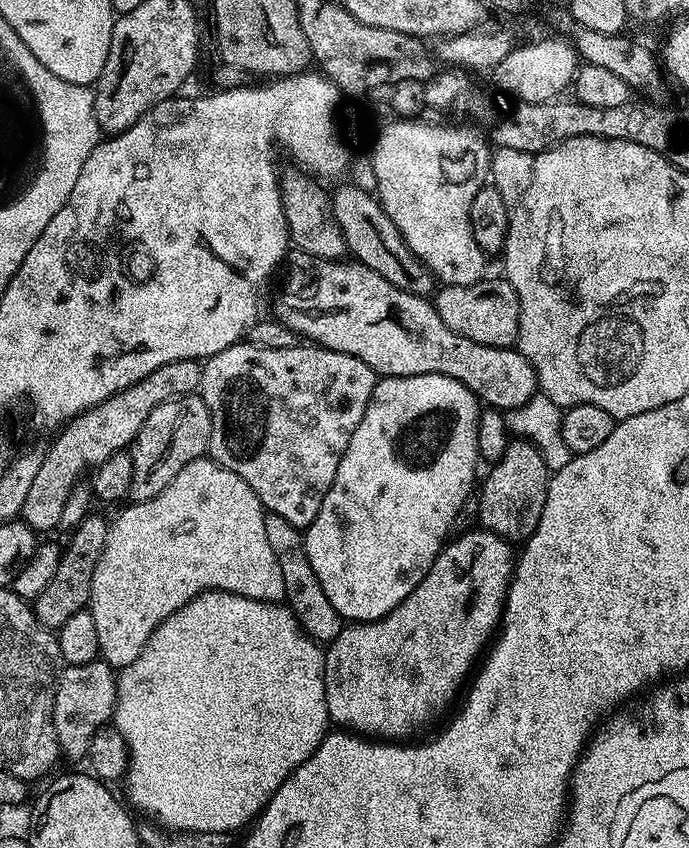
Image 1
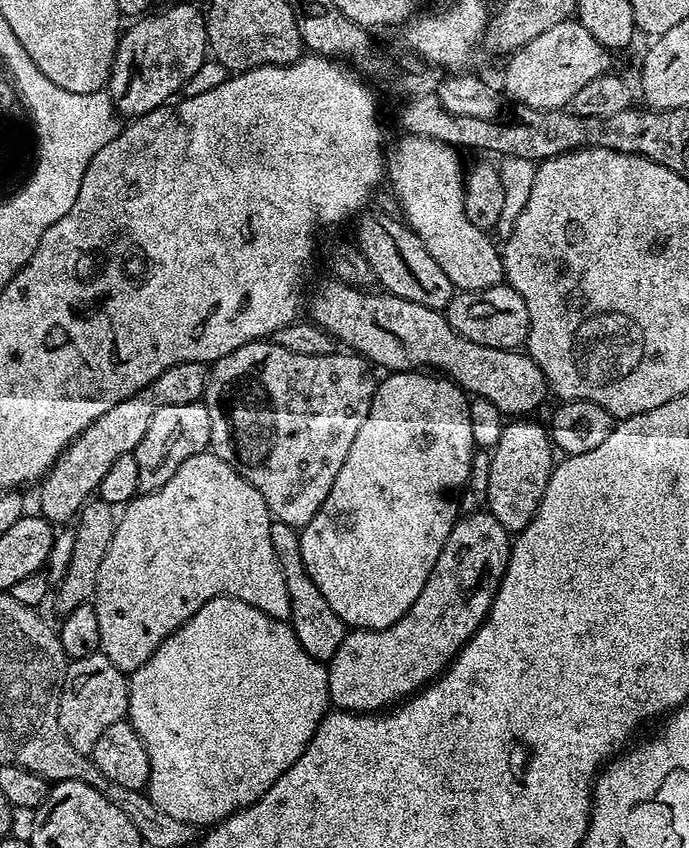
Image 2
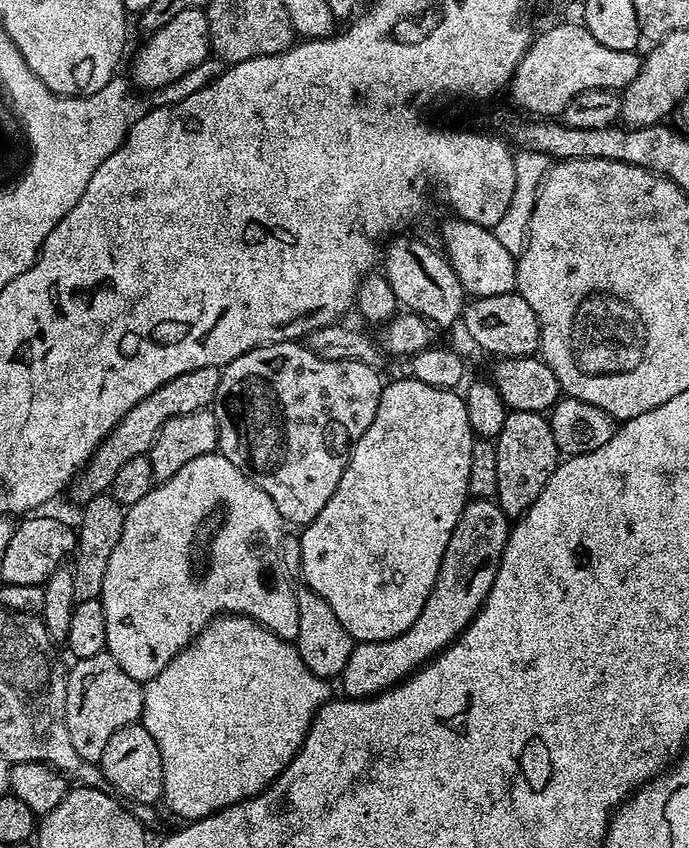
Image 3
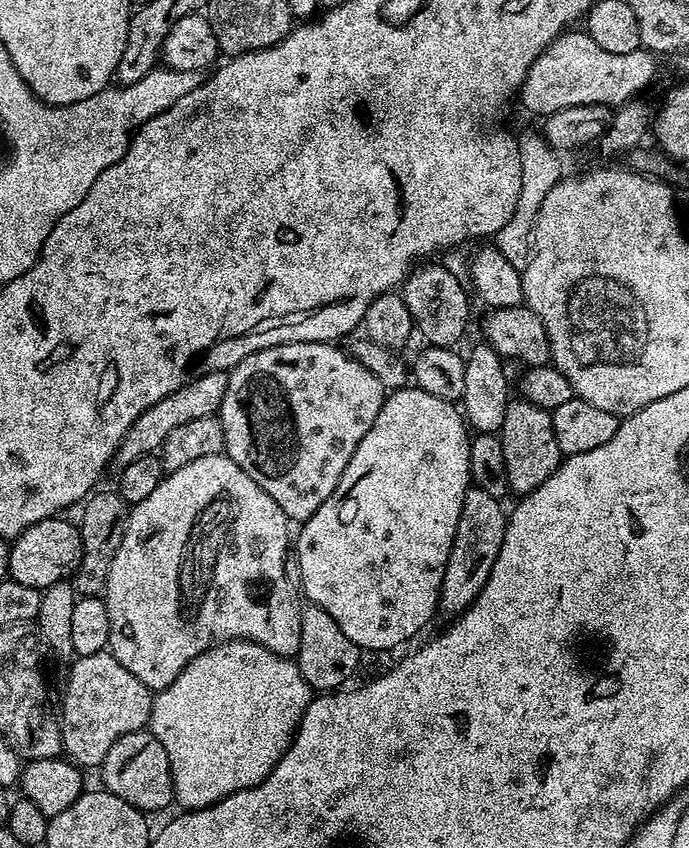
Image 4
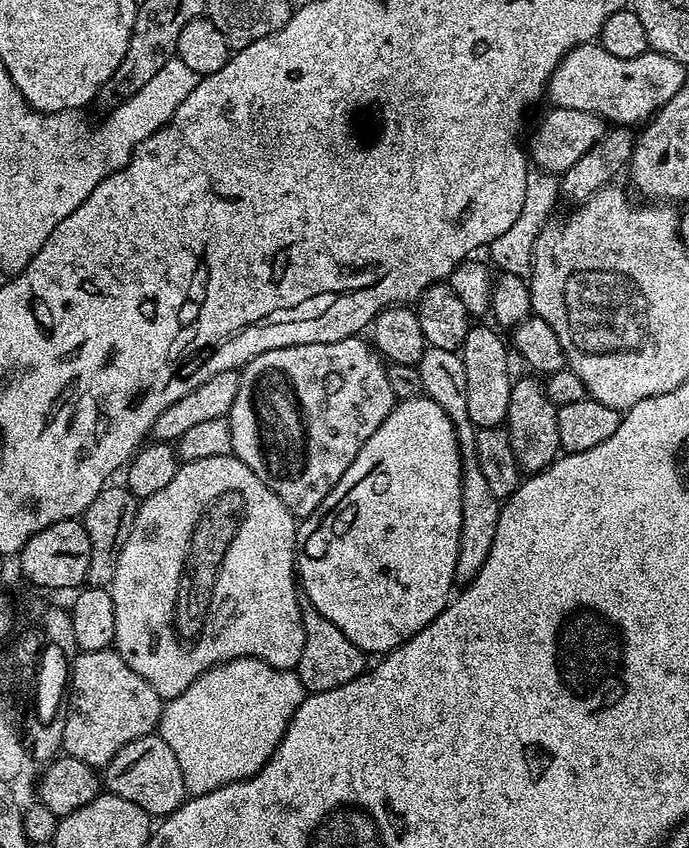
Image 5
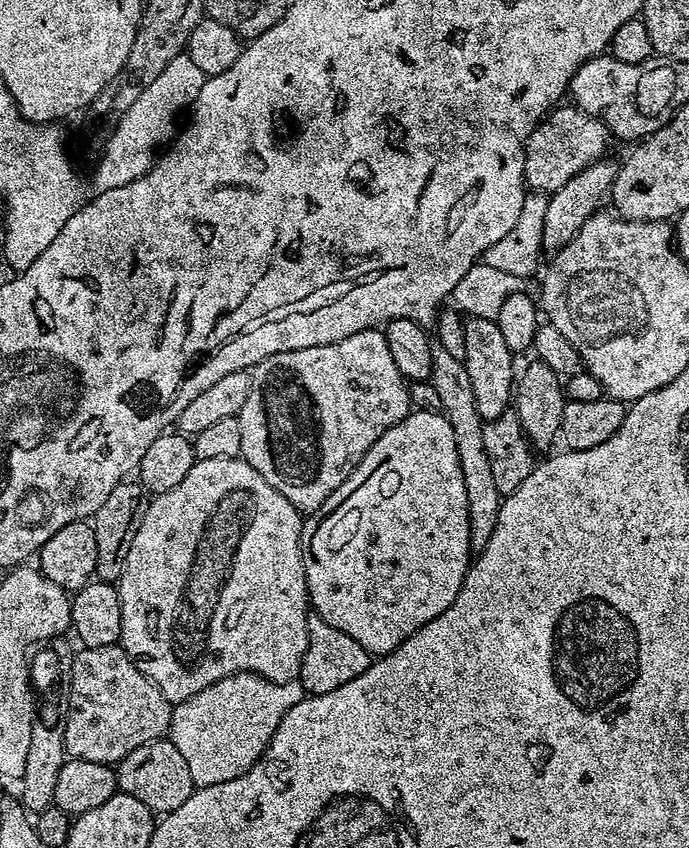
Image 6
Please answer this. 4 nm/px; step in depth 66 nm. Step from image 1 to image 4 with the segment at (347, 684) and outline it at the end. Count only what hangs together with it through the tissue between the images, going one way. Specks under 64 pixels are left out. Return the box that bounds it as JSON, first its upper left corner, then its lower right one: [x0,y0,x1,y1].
[439,486,506,614]

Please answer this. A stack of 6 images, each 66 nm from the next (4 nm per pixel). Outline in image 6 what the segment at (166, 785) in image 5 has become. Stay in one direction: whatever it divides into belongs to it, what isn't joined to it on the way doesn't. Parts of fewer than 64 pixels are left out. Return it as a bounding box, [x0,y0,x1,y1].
[115,738,194,814]

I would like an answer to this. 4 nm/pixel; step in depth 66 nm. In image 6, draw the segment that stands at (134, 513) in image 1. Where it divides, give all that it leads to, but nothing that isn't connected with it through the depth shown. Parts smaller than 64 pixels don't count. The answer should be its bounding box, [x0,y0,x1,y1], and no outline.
[118,458,310,706]

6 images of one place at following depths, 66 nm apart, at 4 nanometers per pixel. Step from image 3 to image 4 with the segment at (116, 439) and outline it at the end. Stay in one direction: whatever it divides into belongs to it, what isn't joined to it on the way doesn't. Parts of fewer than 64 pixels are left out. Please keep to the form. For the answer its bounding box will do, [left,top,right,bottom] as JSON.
[114,372,228,468]

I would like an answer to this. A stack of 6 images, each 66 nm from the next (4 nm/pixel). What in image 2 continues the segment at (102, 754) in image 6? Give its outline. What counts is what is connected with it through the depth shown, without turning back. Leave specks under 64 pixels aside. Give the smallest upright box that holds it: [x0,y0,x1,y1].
[56,654,129,753]

